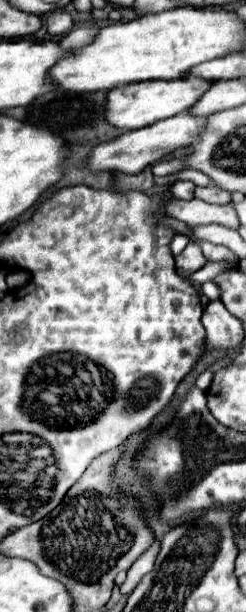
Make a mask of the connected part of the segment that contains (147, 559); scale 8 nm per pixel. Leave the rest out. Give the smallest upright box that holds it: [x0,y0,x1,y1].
[119,540,160,595]

